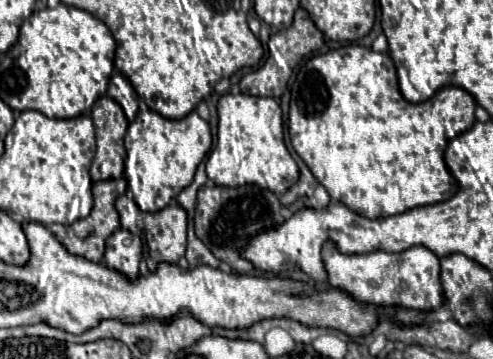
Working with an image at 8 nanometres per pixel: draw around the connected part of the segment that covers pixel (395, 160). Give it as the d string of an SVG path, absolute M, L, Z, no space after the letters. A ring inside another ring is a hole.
M346 45L316 55L300 67L296 85L292 87L288 133L294 151L308 165L316 181L326 187L332 201L344 203L368 219L384 219L454 197L458 181L454 181L446 167L444 151L450 141L450 131L458 135L476 123L474 111L476 99L462 87L442 87L424 103L406 101L398 89L396 67L390 55L360 45Z

